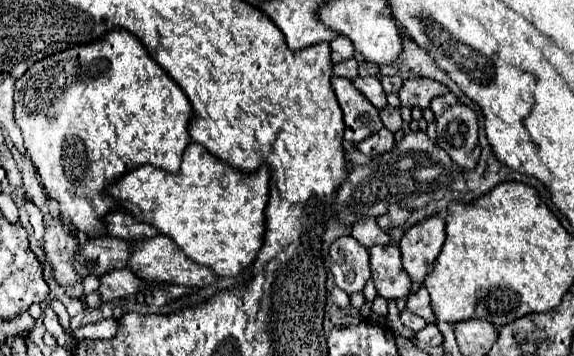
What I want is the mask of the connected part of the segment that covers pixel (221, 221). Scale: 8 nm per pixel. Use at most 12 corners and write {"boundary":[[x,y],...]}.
{"boundary":[[200,143],[178,175],[142,165],[108,193],[218,277],[248,269],[270,169]]}

